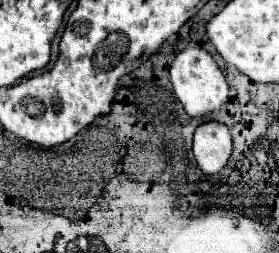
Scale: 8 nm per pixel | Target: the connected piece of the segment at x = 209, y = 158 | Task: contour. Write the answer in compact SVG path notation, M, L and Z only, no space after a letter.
M205 121L195 129L193 155L205 175L219 173L231 155L231 133L221 121Z

